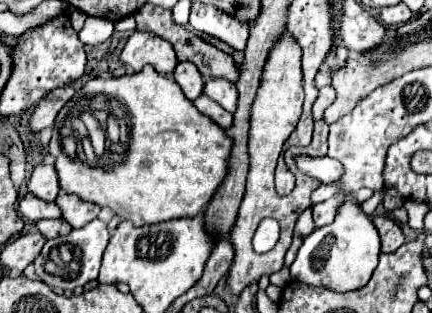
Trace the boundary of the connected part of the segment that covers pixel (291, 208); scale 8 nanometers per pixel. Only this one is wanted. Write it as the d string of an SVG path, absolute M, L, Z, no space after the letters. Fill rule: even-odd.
M288 27L280 35L280 41L270 49L268 61L264 63L264 73L260 77L260 87L258 95L252 105L252 127L250 127L250 173L248 173L248 185L246 193L236 217L236 223L230 231L232 245L236 249L236 257L228 275L228 289L238 295L244 287L248 287L252 281L258 281L264 273L276 273L284 265L284 255L292 243L292 231L298 215L310 207L310 195L312 191L320 185L318 179L308 177L304 173L298 173L296 177L296 187L288 197L280 197L274 191L274 169L276 169L276 159L280 157L282 143L290 137L290 133L296 129L300 113L302 113L302 103L304 103L304 89L302 89L302 49L288 33ZM266 217L272 217L280 223L280 241L276 247L264 255L254 253L252 249L252 235L258 227L258 223Z

